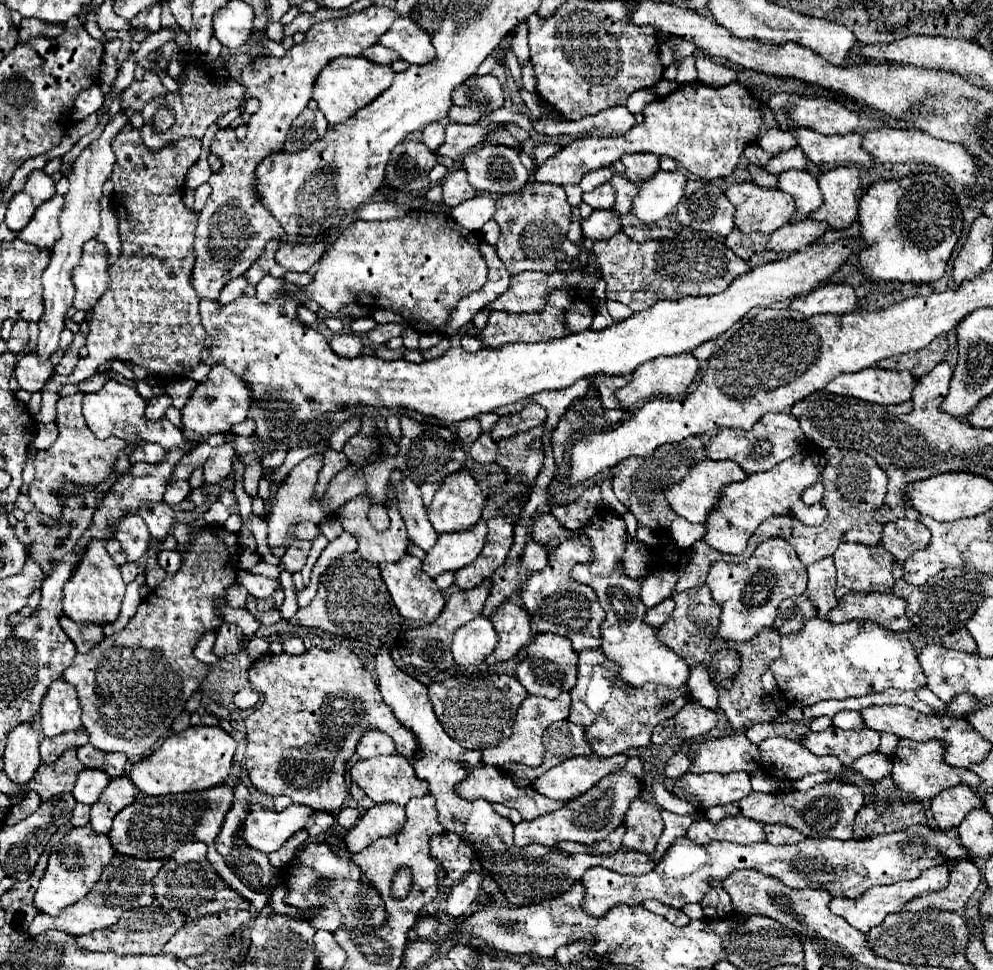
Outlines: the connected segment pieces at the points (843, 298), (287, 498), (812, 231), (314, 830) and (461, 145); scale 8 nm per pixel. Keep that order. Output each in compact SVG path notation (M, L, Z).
M824 284L806 296L798 296L790 304L806 316L814 314L846 314L856 308L856 296L848 284Z
M312 454L310 458L306 458L304 462L300 462L290 474L286 484L278 490L278 496L274 498L272 504L272 514L268 516L268 535L267 542L270 549L283 548L290 541L292 528L302 522L302 520L310 520L314 524L326 520L326 512L320 504L320 500L312 500L312 492L316 486L316 474L322 468L322 454Z
M808 218L808 220L780 228L780 232L774 232L768 238L766 246L768 246L768 250L776 250L776 252L804 250L808 244L822 238L828 230L830 230L830 226L826 222L816 222L816 220Z
M316 812L316 816L312 816L312 820L308 820L308 836L312 840L318 840L320 836L324 836L326 832L330 832L336 826L336 816L328 814L328 812Z
M448 124L446 126L446 140L436 150L436 154L460 158L462 154L470 152L470 148L478 146L486 140L486 134L504 126L490 126L490 128L476 128L476 124Z

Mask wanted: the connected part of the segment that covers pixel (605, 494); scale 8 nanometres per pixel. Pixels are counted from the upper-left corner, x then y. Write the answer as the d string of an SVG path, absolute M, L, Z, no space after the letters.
M610 480L602 482L602 504L614 512L618 512L618 516L624 516L628 512L628 508L614 496L612 488L610 488Z

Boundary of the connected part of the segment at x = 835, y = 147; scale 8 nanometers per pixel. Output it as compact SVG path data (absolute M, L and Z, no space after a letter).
M776 114L776 122L780 130L786 130L796 138L796 146L800 146L814 164L858 164L862 168L872 168L874 164L868 152L860 148L862 136L856 132L844 136L820 136L808 128L796 128L790 118L780 114Z

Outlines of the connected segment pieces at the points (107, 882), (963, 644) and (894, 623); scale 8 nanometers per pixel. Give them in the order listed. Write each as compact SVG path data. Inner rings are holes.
M116 854L112 858L112 862L108 864L108 868L104 870L104 876L100 878L100 882L92 888L92 892L88 892L88 896L84 896L82 900L64 908L58 916L38 914L32 920L32 924L28 926L28 934L38 936L46 930L62 930L62 932L72 932L72 934L80 936L80 934L88 934L94 930L110 928L112 924L116 924L120 920L122 912L134 910L136 906L154 904L152 880L160 872L160 868L162 868L162 860L140 860L140 858Z
M960 628L958 632L944 636L942 644L944 644L946 648L962 650L962 652L968 652L968 654L974 654L974 652L976 652L976 642L974 642L974 638L970 636L970 632L968 632L966 628Z
M852 592L840 598L838 606L830 610L828 622L844 624L850 620L872 620L886 630L906 632L912 630L912 624L906 618L904 610L906 610L904 600L894 594L874 592L872 596L860 596L858 592Z

